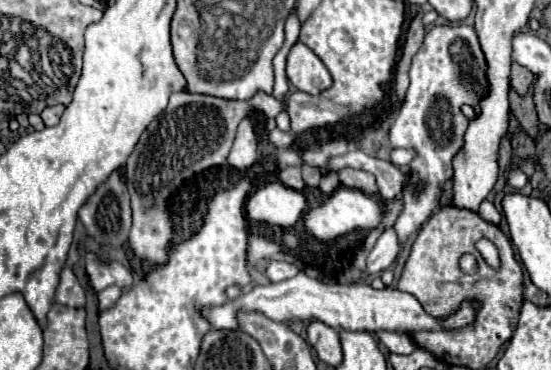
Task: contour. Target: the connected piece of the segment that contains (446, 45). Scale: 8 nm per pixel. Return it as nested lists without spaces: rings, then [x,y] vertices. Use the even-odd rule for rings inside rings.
[[[467,25],[433,27],[413,57],[409,79],[405,101],[389,129],[389,145],[393,149],[403,147],[415,151],[409,163],[411,173],[401,193],[403,211],[393,225],[401,245],[431,217],[443,183],[453,177],[453,157],[463,149],[463,135],[469,127],[469,119],[461,113],[461,107],[471,105],[475,115],[479,115],[479,103],[489,93],[487,61],[475,29]],[[417,185],[421,185],[421,191],[415,191]]]

